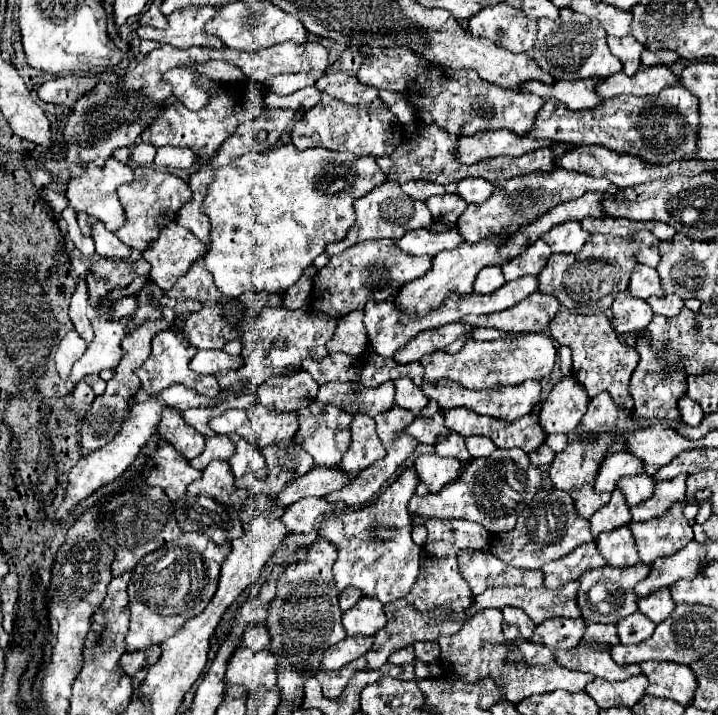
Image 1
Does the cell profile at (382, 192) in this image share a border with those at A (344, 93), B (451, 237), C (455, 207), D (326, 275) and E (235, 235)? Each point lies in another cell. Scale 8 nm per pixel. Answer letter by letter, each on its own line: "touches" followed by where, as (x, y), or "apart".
A: apart
B: touches (410, 230)
C: touches (429, 211)
D: touches (362, 241)
E: touches (354, 214)

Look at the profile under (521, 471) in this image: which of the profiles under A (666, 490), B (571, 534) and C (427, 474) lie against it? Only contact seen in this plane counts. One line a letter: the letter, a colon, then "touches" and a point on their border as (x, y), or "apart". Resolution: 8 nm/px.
A: apart
B: touches (519, 514)
C: touches (447, 482)

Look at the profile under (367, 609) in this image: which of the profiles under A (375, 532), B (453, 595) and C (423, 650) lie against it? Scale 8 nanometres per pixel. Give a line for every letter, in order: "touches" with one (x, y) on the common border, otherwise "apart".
A: touches (374, 597)
B: touches (385, 621)
C: apart

